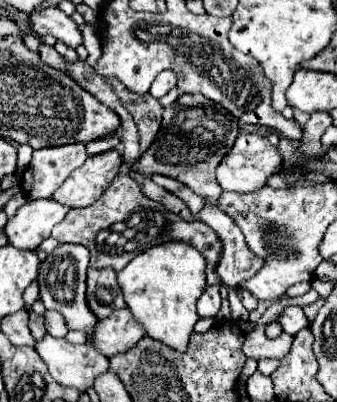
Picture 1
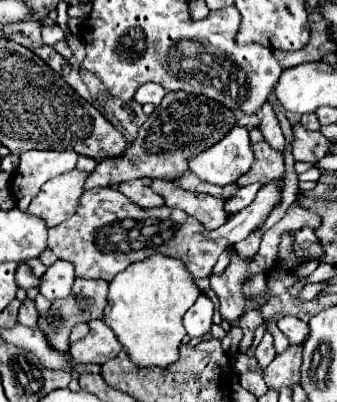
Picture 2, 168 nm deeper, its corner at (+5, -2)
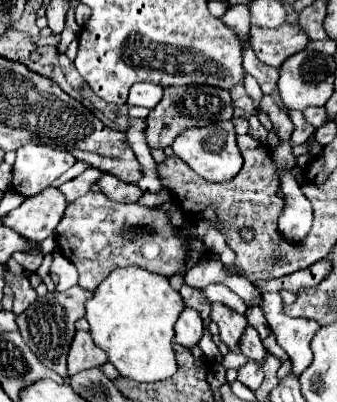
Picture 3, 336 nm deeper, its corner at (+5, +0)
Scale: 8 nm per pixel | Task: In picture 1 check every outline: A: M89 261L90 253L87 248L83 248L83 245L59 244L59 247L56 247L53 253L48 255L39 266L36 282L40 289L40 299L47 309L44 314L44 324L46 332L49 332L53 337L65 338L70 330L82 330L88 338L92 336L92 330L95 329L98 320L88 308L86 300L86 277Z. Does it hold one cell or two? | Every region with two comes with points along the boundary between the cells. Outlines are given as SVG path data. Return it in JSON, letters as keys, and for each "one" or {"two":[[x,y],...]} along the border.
{"A":{"two":[[47,310],[58,310],[65,319],[65,324],[70,329]]}}

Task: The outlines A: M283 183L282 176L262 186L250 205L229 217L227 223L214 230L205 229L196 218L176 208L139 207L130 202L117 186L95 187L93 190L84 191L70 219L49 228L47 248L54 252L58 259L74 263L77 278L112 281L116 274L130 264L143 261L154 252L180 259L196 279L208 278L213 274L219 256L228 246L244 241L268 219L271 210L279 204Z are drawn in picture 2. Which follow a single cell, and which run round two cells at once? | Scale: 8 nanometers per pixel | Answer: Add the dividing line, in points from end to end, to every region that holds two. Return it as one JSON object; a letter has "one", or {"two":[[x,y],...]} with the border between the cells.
{"A":"one"}

